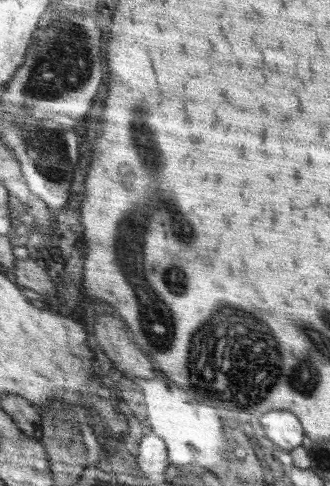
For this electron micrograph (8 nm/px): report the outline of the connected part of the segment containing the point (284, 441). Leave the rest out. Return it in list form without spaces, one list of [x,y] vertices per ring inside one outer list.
[[[270,411],[259,416],[266,436],[284,450],[302,444],[305,432],[298,417],[290,411]]]

